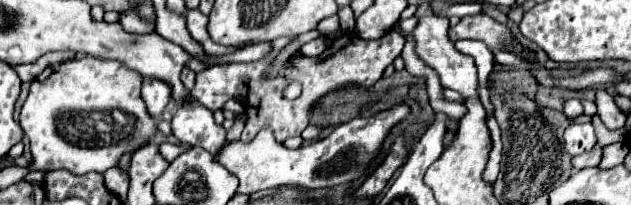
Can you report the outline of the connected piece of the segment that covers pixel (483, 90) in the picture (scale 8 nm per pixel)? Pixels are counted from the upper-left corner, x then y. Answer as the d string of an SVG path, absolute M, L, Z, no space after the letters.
M458 40L455 48L463 54L471 55L478 71L478 93L486 110L486 119L494 115L494 107L490 101L488 77L493 69L494 56L486 44L479 40Z

